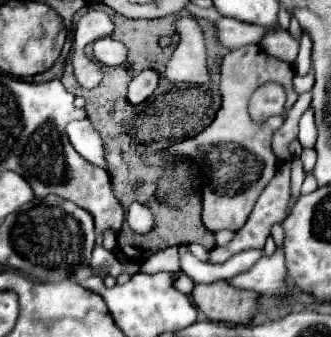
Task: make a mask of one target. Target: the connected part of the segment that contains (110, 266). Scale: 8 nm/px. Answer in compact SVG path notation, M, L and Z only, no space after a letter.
M95 246L93 248L93 260L91 260L91 268L103 268L109 272L109 276L119 276L121 273L129 273L131 276L140 272L140 266L132 263L123 264L117 260L117 256L113 252L107 252L103 246Z

